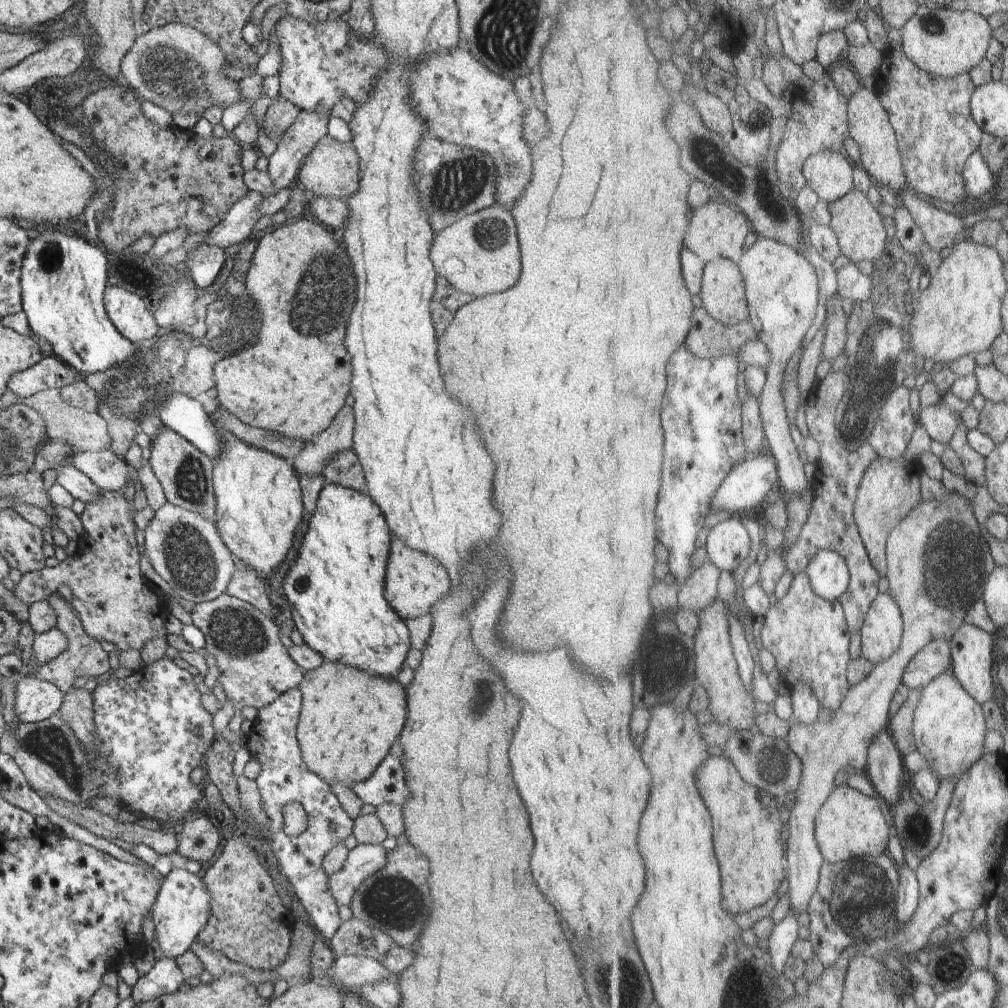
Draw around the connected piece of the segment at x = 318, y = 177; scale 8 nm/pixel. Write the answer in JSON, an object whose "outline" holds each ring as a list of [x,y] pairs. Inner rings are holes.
{"outline":[[[327,137],[318,142],[312,152],[303,160],[298,177],[304,188],[314,192],[316,196],[346,202],[359,188],[359,172],[359,154],[353,145]]]}

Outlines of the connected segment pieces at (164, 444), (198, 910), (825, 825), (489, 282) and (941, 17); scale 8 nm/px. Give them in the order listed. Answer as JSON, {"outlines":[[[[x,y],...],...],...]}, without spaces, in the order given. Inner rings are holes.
{"outlines":[[[[164,427],[152,442],[148,461],[162,485],[167,502],[176,507],[198,513],[216,524],[215,494],[213,491],[213,463],[208,455],[200,452],[191,442],[177,432]]],[[[172,869],[163,881],[153,904],[153,921],[156,926],[158,956],[175,959],[190,950],[207,923],[211,913],[211,892],[196,872],[186,869]]],[[[844,784],[837,787],[831,799],[821,808],[817,837],[827,859],[832,863],[839,863],[856,857],[880,856],[888,852],[892,836],[897,833],[895,829],[884,814],[880,800]]],[[[500,206],[482,208],[464,216],[434,234],[429,257],[437,270],[455,289],[474,296],[496,294],[515,285],[520,276],[520,244],[516,224],[508,210]]],[[[922,4],[918,14],[904,27],[903,48],[907,55],[931,73],[955,77],[970,73],[990,52],[995,29],[982,13]]]]}

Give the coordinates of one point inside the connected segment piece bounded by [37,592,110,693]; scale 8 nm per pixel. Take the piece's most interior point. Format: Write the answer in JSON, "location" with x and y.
{"location":[83,656]}

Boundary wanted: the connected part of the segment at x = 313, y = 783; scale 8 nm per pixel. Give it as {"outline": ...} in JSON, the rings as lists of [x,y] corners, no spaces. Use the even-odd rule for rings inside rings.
{"outline":[[[298,689],[285,690],[280,696],[271,703],[265,704],[264,707],[258,709],[257,717],[253,720],[249,733],[246,734],[246,746],[251,756],[257,758],[262,766],[261,772],[257,779],[258,788],[261,796],[261,809],[266,813],[271,827],[270,841],[271,849],[279,862],[281,872],[285,878],[294,887],[294,892],[309,916],[310,924],[320,933],[326,940],[330,942],[336,934],[338,928],[342,924],[342,920],[338,915],[338,904],[334,900],[329,890],[328,875],[323,869],[324,855],[337,842],[344,842],[345,838],[353,832],[353,818],[341,807],[338,797],[332,792],[330,785],[320,778],[315,772],[309,771],[304,759],[302,751],[297,739],[297,724],[301,711],[302,693]],[[296,800],[304,806],[306,814],[308,814],[308,828],[292,838],[288,834],[284,834],[282,818],[282,808],[290,802]]]}

